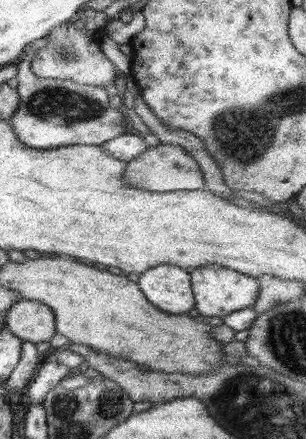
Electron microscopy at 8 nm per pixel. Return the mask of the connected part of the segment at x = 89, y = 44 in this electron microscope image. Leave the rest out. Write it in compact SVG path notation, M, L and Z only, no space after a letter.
M79 19L54 27L45 37L47 39L45 46L37 49L33 55L31 67L35 75L42 78L69 80L81 85L95 85L95 87L101 88L105 85L113 85L120 73L115 70L113 62L103 54L99 47L102 30L97 32L93 39L92 35L81 31Z

